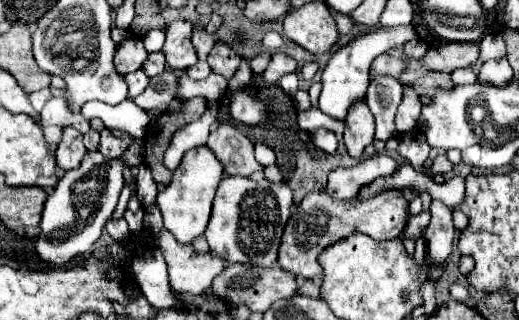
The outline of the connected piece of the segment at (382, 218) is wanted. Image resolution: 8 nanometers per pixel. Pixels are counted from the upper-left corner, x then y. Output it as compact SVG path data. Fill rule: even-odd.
M399 190L383 192L371 200L335 200L327 192L311 192L295 208L285 226L277 264L295 276L317 278L317 256L321 250L353 232L367 234L375 240L399 238L407 224L407 206L409 202Z

